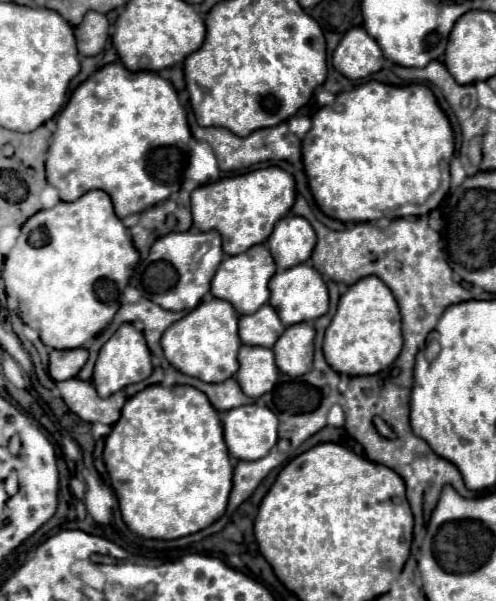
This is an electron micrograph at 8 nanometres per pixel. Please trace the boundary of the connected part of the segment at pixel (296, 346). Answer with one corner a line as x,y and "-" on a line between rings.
308,322
288,326
272,350
276,356
278,370
292,378
306,374
312,368
314,326

